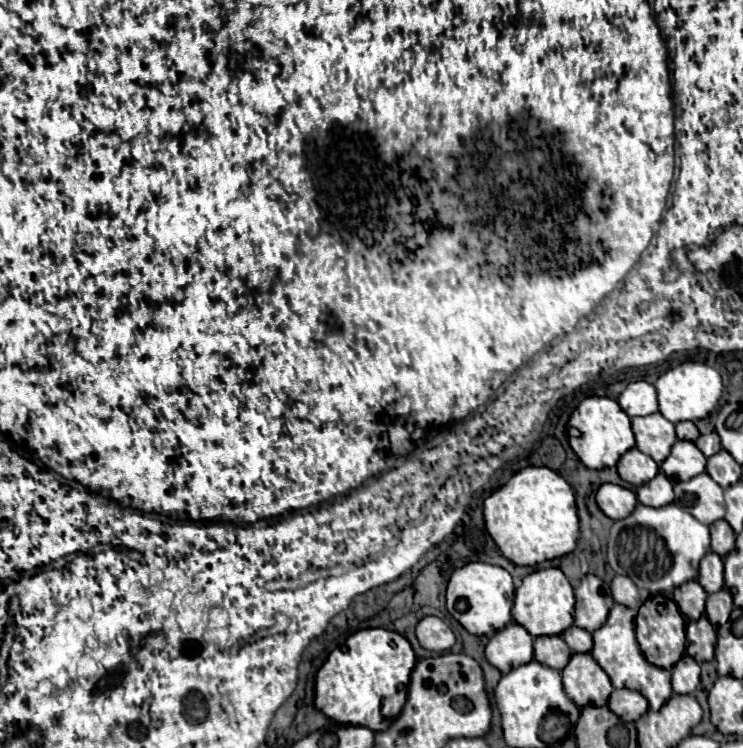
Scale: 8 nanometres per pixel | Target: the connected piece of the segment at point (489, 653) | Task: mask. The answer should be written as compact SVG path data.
M509 622L489 640L485 646L485 658L501 674L507 674L509 670L533 660L533 638L521 624Z

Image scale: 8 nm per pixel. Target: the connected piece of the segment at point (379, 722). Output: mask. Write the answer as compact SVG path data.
M365 628L347 638L347 652L333 650L315 676L315 708L339 724L365 726L383 732L401 712L407 684L417 658L401 634L385 628Z

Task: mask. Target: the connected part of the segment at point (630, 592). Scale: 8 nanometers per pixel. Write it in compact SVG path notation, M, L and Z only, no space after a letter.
M615 576L611 582L611 594L617 604L629 606L633 610L637 610L643 604L639 598L639 590L629 576Z

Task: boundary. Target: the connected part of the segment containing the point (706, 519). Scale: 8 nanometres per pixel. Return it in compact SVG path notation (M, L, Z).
M705 472L687 482L675 482L675 504L707 526L725 516L723 490Z

